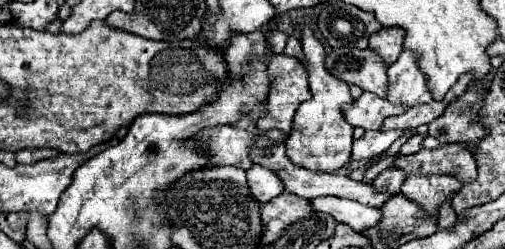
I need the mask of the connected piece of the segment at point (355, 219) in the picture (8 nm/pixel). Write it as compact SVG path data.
M323 196L313 200L313 208L325 214L331 214L337 222L349 224L355 232L363 232L369 226L377 226L381 222L381 210L359 204L355 200Z

